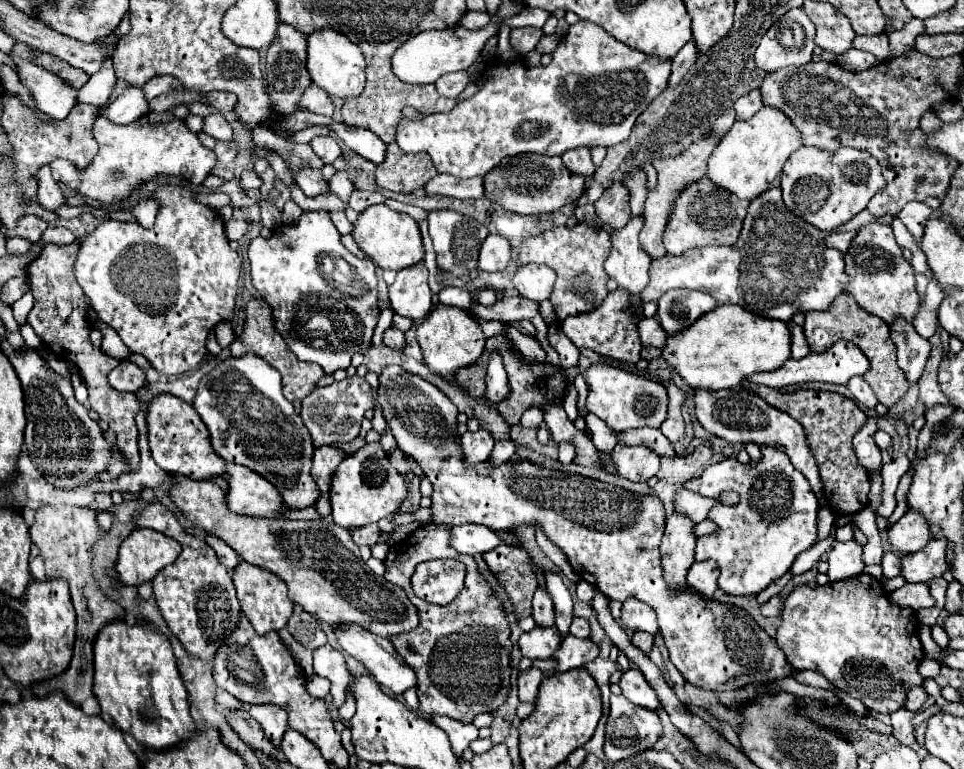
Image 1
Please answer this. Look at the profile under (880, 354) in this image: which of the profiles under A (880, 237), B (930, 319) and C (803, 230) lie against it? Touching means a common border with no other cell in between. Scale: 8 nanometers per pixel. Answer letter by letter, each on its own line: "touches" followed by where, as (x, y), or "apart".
A: touches (864, 309)
B: apart
C: touches (828, 306)

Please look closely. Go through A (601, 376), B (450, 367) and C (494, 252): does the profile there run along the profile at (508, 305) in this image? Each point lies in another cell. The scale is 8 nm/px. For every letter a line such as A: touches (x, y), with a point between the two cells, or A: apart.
A: apart
B: touches (471, 315)
C: apart

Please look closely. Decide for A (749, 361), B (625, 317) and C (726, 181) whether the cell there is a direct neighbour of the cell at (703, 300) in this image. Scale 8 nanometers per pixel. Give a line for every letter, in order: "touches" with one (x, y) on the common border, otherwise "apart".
A: touches (693, 321)
B: apart
C: apart

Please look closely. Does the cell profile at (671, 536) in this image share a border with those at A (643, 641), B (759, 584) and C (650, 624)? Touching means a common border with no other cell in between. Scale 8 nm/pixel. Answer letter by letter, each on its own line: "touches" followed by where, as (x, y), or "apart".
A: apart
B: touches (694, 548)
C: apart

